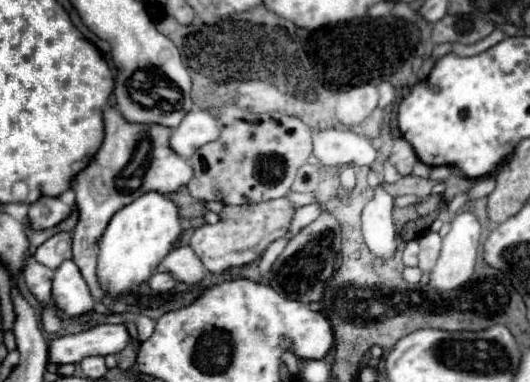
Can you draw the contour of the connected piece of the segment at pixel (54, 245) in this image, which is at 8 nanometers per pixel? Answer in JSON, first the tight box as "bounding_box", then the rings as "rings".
{"bounding_box":[34,232,72,270],"rings":[[[66,232],[54,234],[34,252],[34,260],[48,266],[50,270],[56,270],[68,258],[72,258],[72,236]]]}

